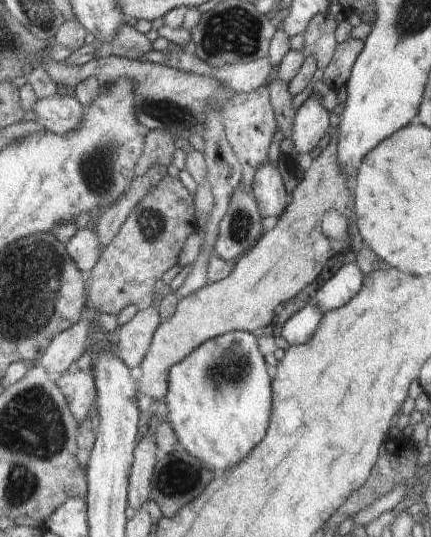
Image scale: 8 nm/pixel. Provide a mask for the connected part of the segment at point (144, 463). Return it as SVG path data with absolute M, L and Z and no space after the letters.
M154 435L142 436L135 446L128 483L129 513L144 508L150 499L151 478L157 463L157 457L155 457L157 449Z

